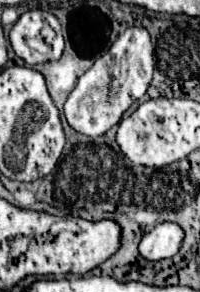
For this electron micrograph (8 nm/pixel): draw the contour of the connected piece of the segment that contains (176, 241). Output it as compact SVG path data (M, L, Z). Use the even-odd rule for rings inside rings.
M161 223L139 243L139 255L145 261L161 261L173 257L183 243L183 231L175 223Z

